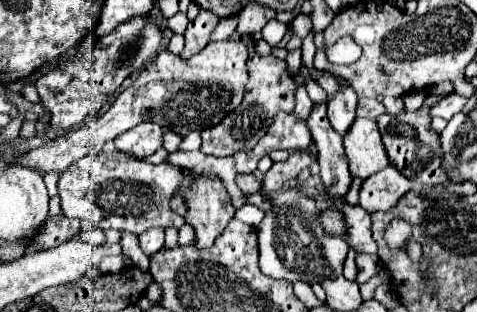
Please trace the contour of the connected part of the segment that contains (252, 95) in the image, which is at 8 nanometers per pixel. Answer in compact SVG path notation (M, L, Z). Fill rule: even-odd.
M255 54L247 62L249 82L245 86L243 102L229 112L217 126L203 130L203 146L201 152L229 152L229 150L253 150L253 146L261 140L261 136L273 124L277 112L293 112L295 108L295 90L297 84L293 76L287 72L287 62L275 56L259 56Z

